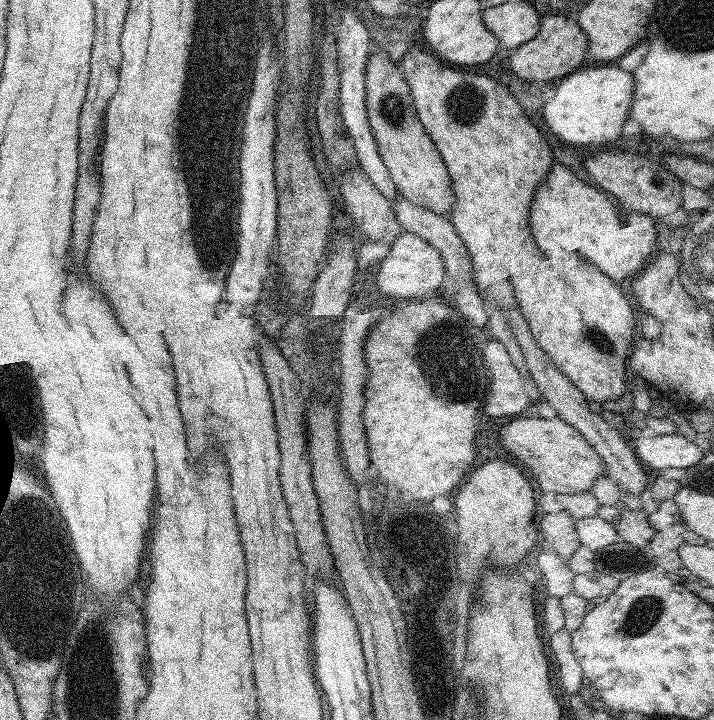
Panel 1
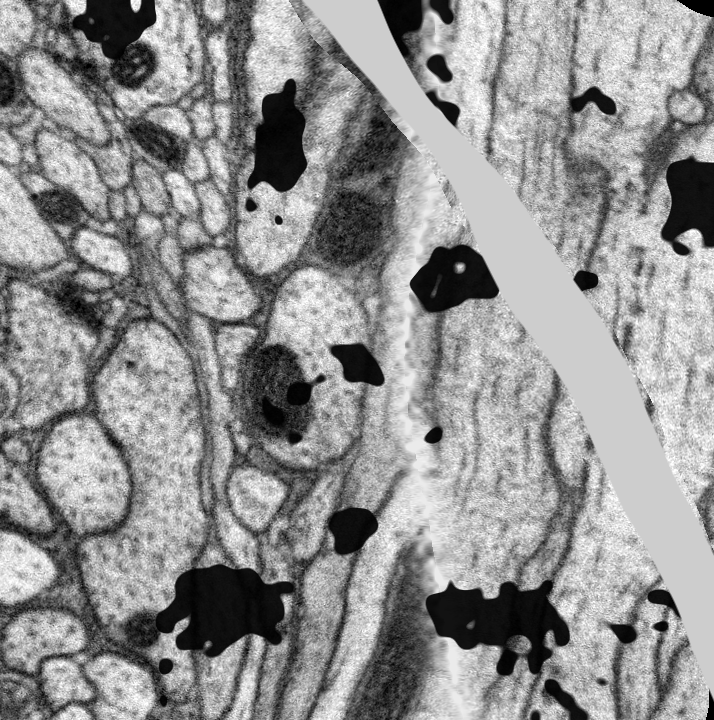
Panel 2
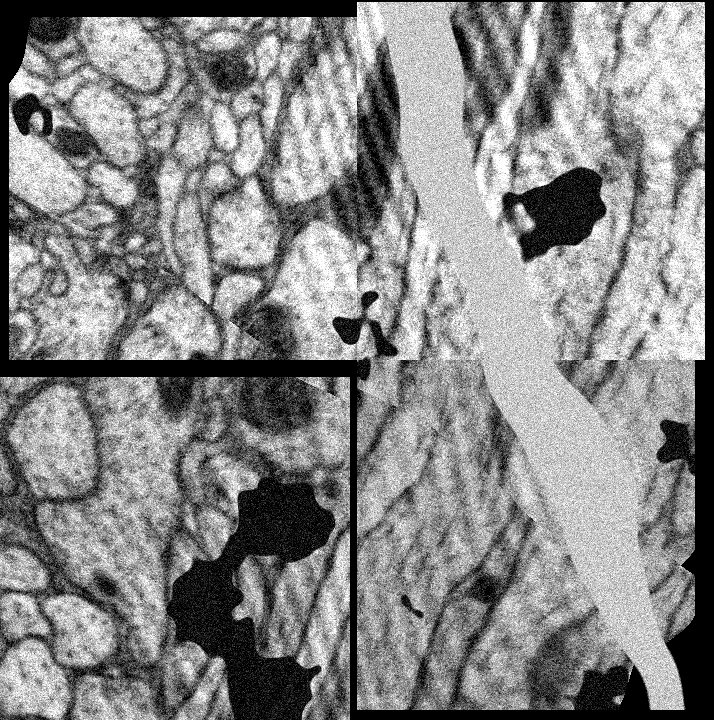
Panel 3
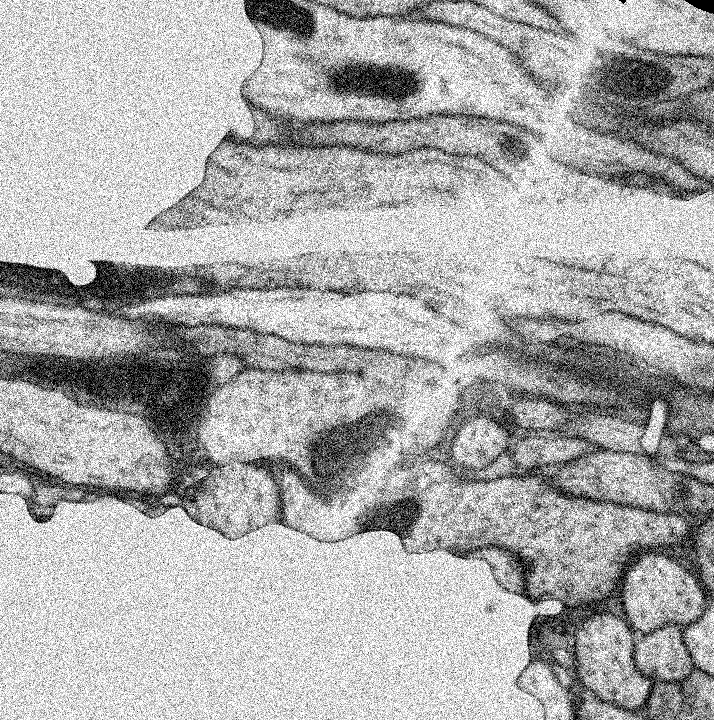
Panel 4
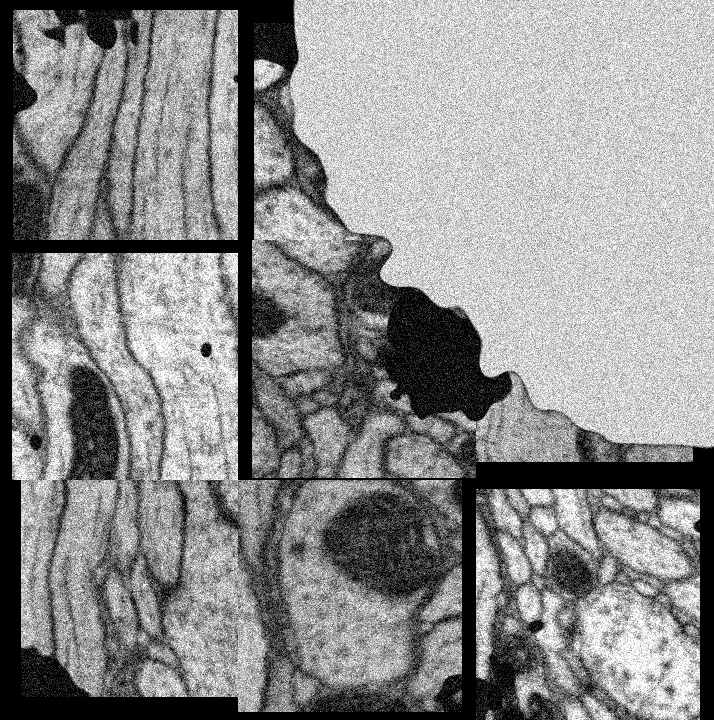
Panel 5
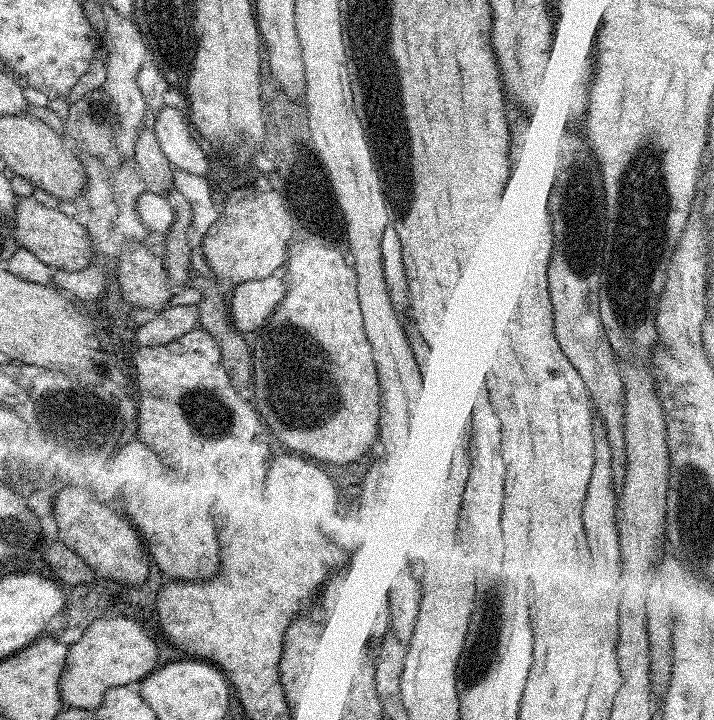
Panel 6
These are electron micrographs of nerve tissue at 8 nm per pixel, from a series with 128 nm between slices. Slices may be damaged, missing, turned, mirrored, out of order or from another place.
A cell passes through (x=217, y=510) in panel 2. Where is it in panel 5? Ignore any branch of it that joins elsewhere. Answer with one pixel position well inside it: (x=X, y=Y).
(x=140, y=585)

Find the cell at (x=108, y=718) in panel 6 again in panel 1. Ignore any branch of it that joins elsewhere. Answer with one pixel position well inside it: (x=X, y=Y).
(x=514, y=22)

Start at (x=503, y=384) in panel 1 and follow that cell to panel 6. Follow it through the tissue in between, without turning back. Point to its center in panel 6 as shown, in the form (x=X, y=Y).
(x=254, y=302)

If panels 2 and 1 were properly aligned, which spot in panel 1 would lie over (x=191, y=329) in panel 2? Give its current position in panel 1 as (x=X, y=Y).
(x=554, y=400)

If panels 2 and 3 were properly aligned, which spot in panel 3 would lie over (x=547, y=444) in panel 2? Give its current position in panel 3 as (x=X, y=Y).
(x=480, y=445)

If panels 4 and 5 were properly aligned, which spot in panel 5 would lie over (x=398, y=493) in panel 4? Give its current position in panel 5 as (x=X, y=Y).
(x=454, y=506)

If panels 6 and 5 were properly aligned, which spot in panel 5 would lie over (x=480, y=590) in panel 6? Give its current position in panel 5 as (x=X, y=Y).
(x=49, y=586)

